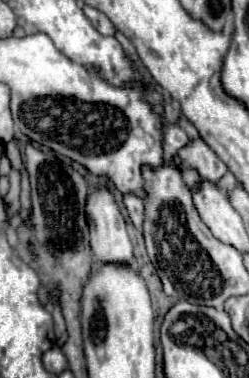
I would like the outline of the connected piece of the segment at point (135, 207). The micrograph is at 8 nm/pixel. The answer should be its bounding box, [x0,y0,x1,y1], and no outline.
[123,195,143,229]

